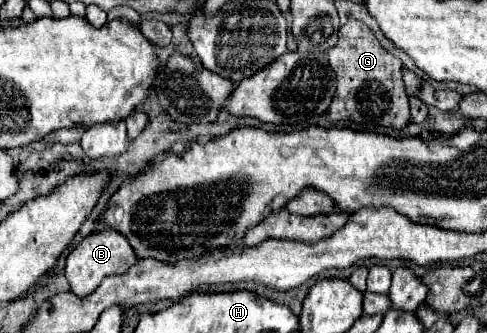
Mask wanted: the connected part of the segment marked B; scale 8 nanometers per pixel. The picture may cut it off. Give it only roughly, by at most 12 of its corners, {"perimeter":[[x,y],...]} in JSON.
{"perimeter":[[102,228],[66,258],[70,290],[84,298],[136,254],[124,234]]}

